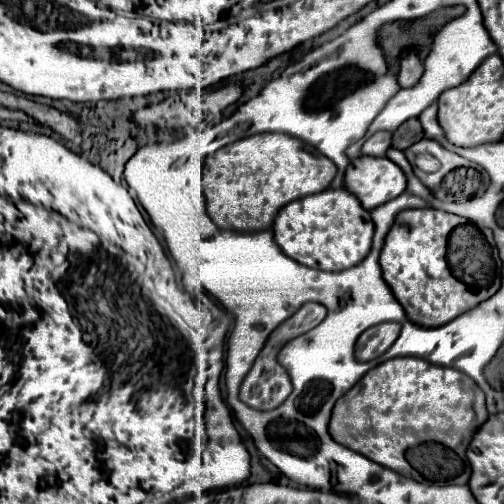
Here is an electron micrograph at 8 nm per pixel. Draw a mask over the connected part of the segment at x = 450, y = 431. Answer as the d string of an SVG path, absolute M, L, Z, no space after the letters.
M408 356L408 358L386 360L376 368L368 370L368 374L364 374L362 380L358 380L354 388L336 402L330 420L330 436L338 444L354 452L360 452L368 460L382 464L384 468L390 468L416 482L466 484L470 478L466 448L476 428L480 428L484 420L488 420L484 392L478 388L478 384L472 378L454 368L436 366L422 358Z

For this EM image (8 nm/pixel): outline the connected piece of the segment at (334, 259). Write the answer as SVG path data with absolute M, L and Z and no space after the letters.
M346 188L324 190L284 206L274 220L274 238L286 256L318 270L340 272L356 266L372 248L374 222Z

